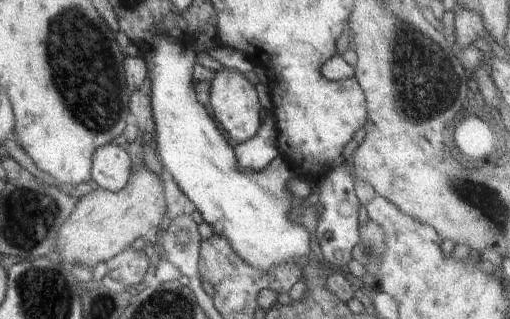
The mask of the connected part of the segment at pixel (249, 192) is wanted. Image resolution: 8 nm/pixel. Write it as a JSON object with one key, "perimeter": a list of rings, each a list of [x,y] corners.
{"perimeter":[[[157,29],[155,51],[147,57],[148,77],[150,79],[150,107],[154,122],[154,134],[157,136],[156,154],[163,171],[170,175],[181,192],[201,212],[203,220],[213,226],[215,234],[224,236],[235,255],[261,270],[276,268],[279,264],[297,264],[299,266],[313,260],[309,233],[301,222],[287,219],[291,205],[289,181],[293,179],[289,163],[283,156],[278,156],[265,170],[253,172],[237,164],[234,149],[220,132],[221,129],[209,117],[203,104],[196,97],[193,78],[197,64],[197,51],[191,46],[183,46],[166,33]]]}

